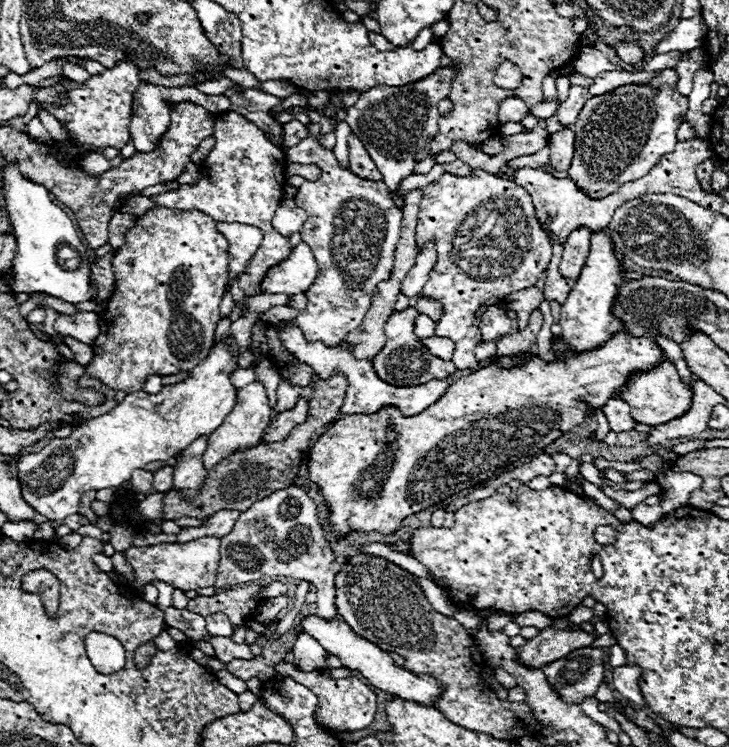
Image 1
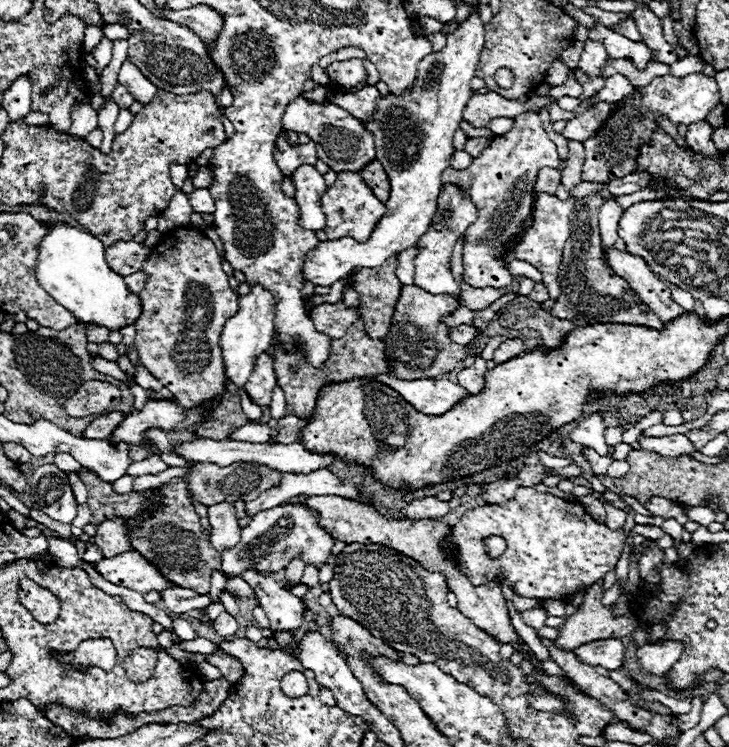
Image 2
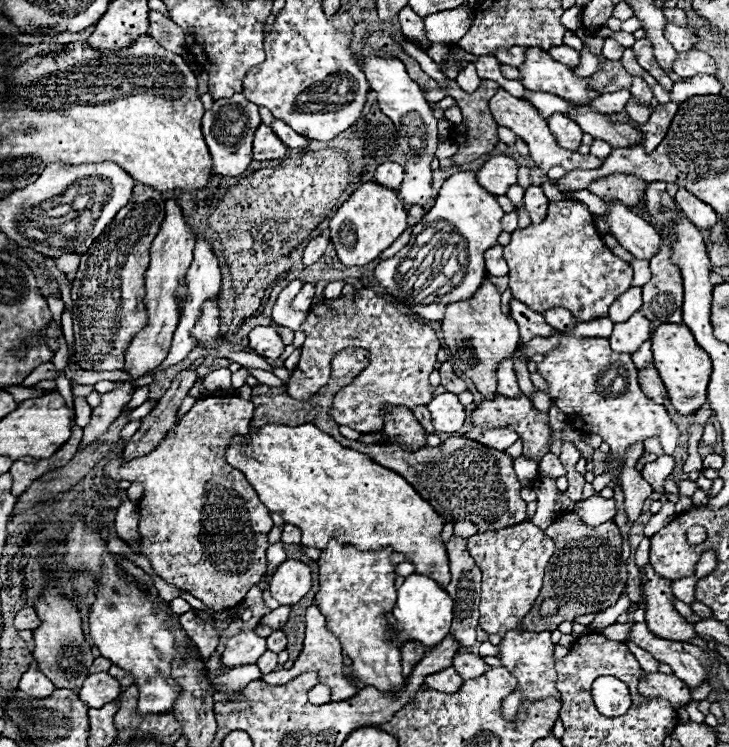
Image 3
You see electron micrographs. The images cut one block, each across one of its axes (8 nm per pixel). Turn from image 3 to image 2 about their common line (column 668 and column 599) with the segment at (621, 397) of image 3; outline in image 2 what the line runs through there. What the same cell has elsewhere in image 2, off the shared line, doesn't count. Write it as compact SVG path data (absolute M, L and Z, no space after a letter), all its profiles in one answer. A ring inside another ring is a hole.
M592 414L592 416L584 418L570 432L570 438L574 442L578 442L578 444L584 444L584 446L594 448L600 456L606 456L608 454L608 446L606 446L606 440L604 440L604 430L606 430L604 420L598 414Z

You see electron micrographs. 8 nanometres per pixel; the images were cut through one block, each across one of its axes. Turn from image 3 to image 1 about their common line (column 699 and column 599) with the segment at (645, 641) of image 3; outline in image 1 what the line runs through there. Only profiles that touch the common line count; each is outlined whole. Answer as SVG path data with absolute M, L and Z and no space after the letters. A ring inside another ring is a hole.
M578 648L568 656L550 662L550 666L544 666L544 674L562 700L582 704L582 700L594 696L604 682L604 658L604 648Z

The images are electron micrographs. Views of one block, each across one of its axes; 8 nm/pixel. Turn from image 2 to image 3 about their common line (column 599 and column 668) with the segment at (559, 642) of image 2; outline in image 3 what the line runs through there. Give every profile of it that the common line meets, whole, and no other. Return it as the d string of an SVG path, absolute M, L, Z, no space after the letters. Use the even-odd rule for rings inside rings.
M646 566L644 598L646 598L646 624L652 630L652 634L678 642L682 640L690 642L692 638L696 638L694 624L686 622L672 606L674 594L670 582L658 576L652 570L652 566Z

